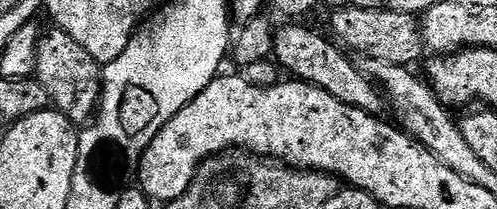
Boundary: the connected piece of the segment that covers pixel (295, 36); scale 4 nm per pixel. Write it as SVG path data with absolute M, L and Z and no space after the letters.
M283 28L280 32L278 29L274 33L274 59L279 59L295 75L292 77L314 84L315 87L333 94L333 98L372 114L382 113L383 100L385 102L384 93L376 87L362 67L350 60L352 57L345 54L344 49L338 43L324 36L318 36L317 33L310 32L307 28Z

